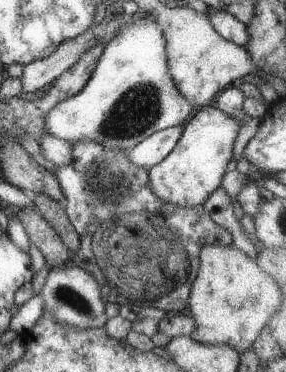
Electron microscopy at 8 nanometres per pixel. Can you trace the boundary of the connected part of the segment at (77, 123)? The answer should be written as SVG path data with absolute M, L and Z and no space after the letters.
M137 17L128 22L104 46L97 66L83 87L75 96L56 104L45 117L49 135L74 143L89 139L101 143L108 149L128 151L154 132L183 125L195 112L193 103L178 91L176 82L169 76L166 55L166 40L158 22L153 17Z

